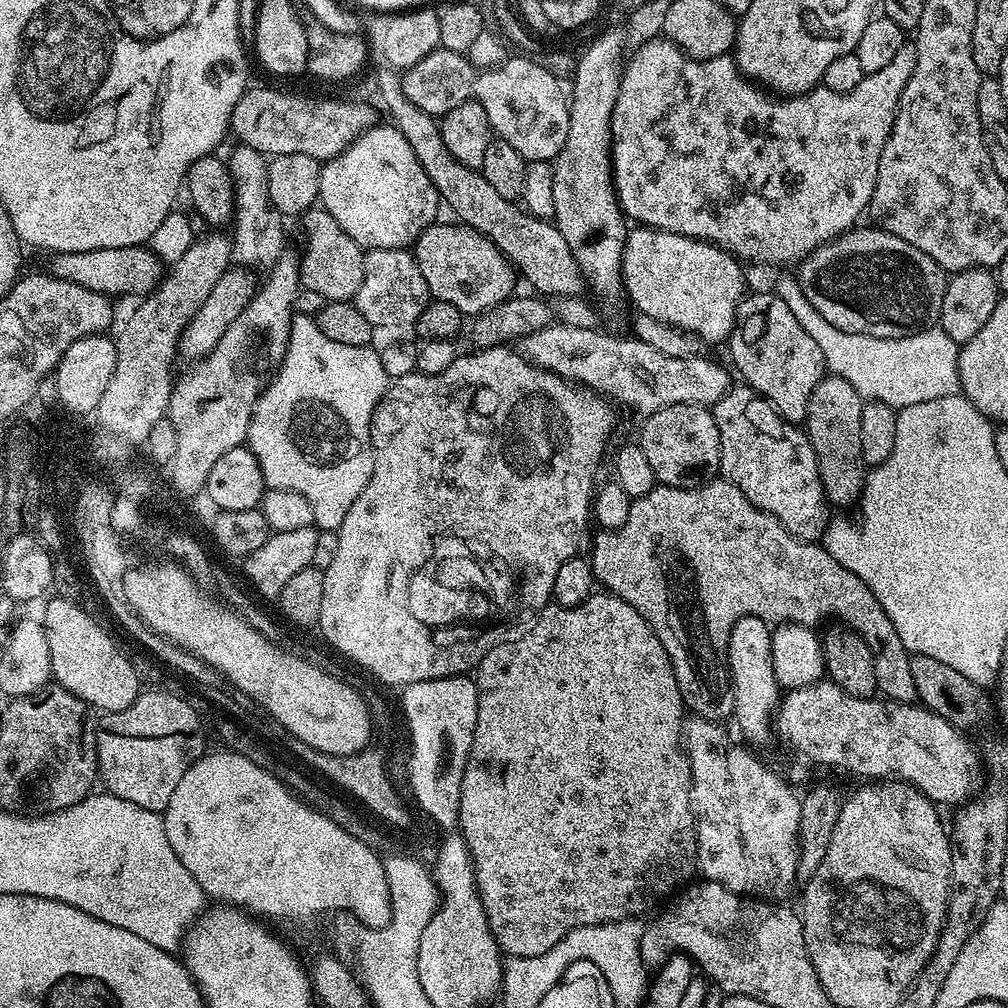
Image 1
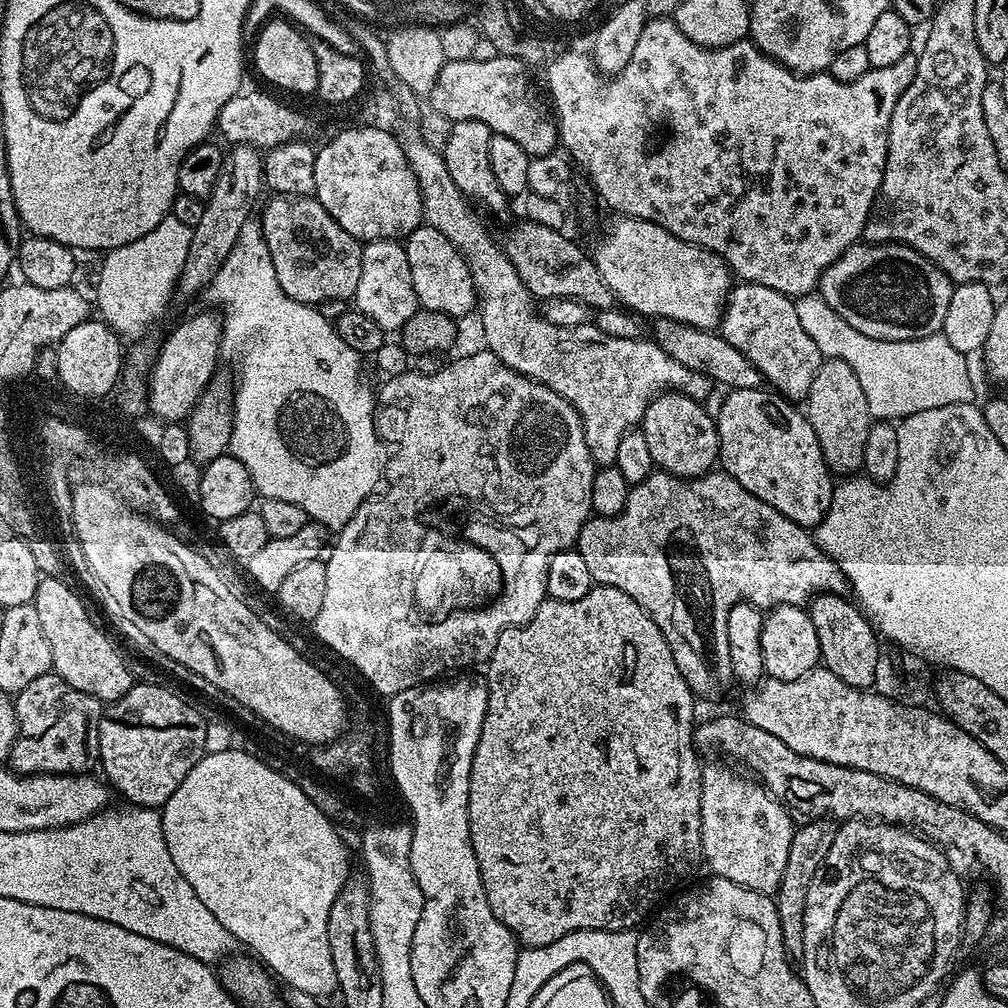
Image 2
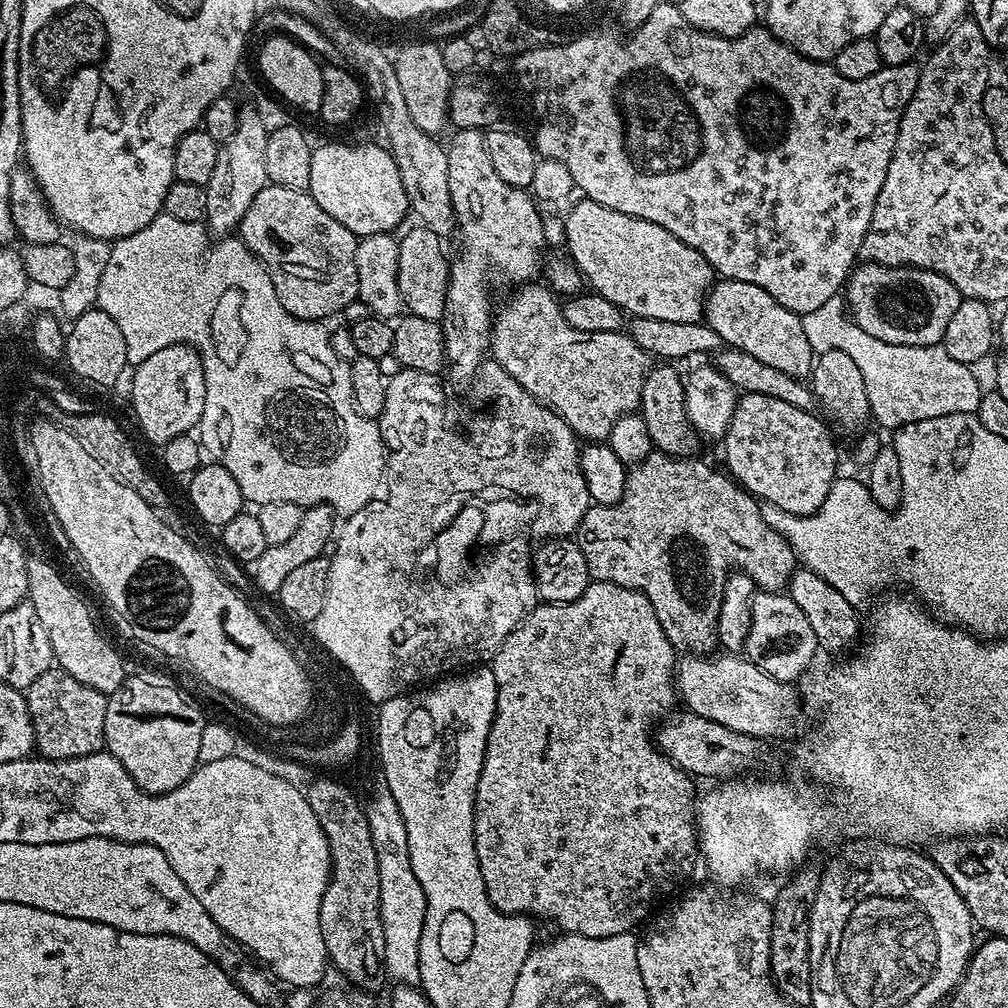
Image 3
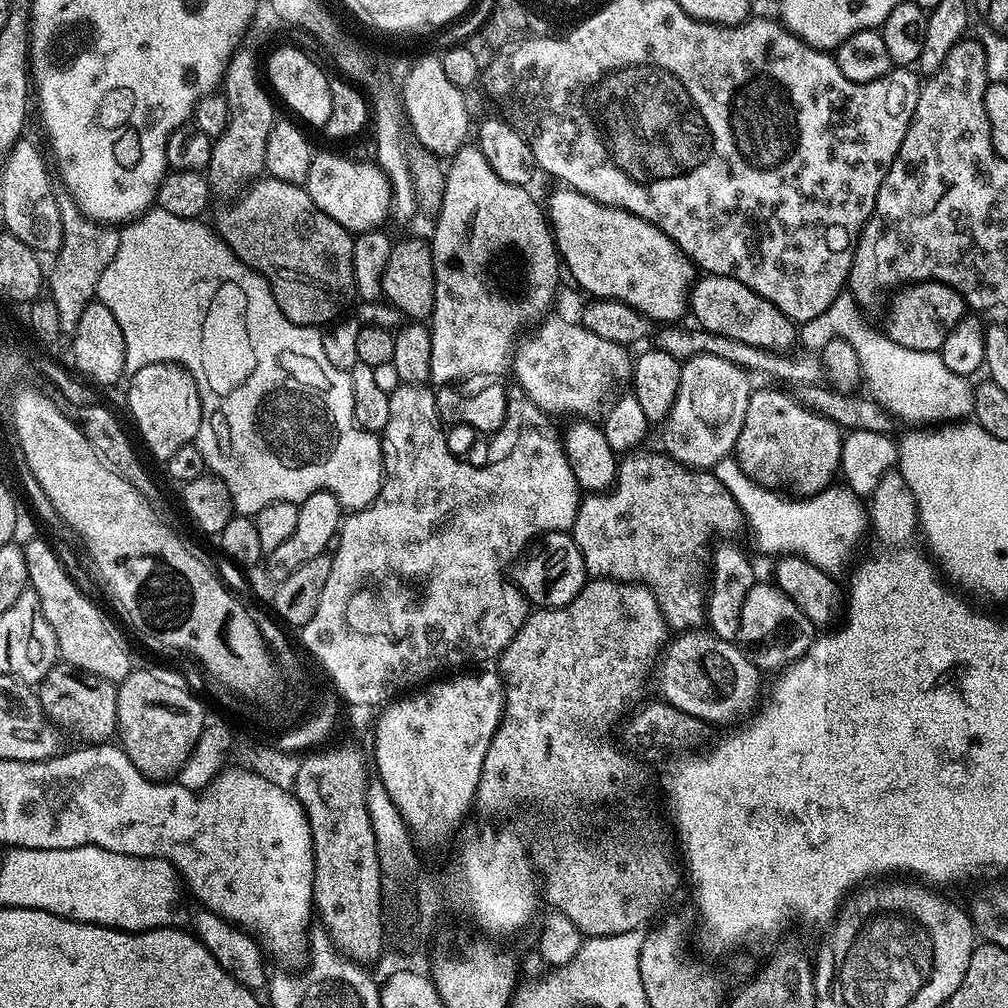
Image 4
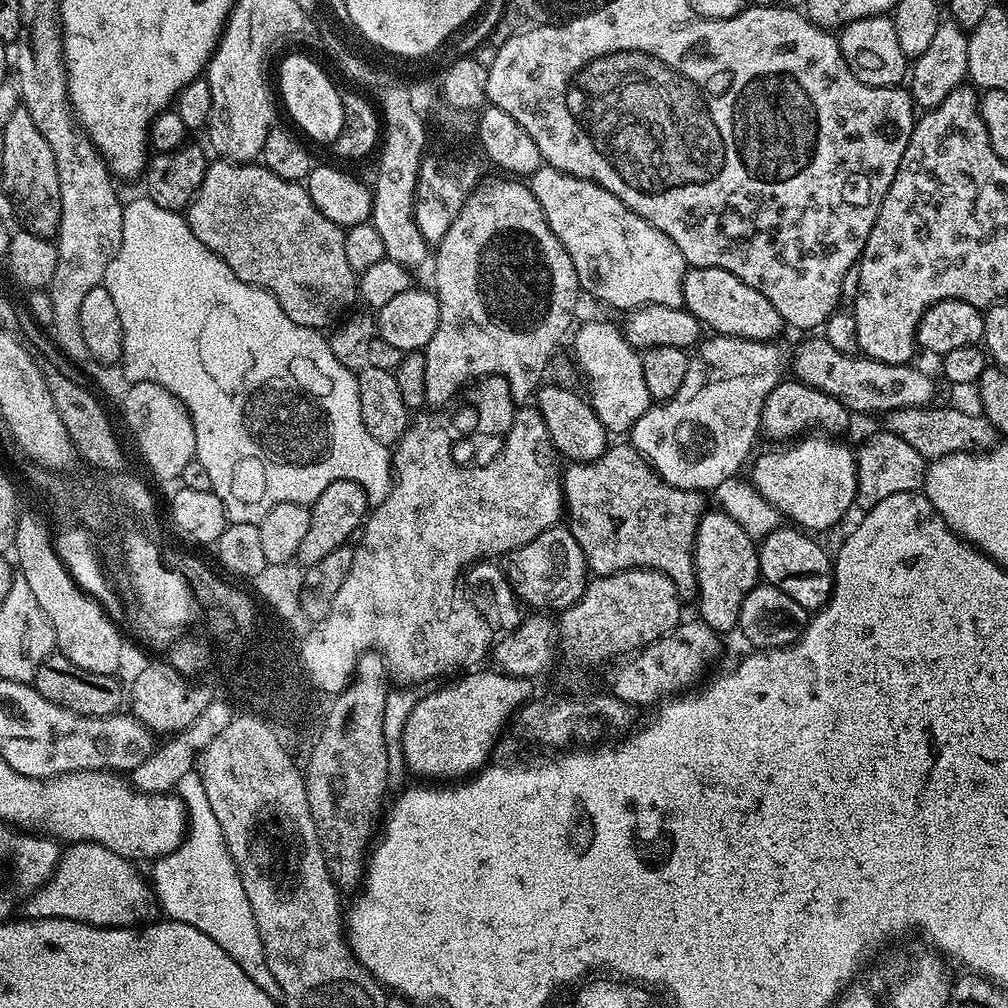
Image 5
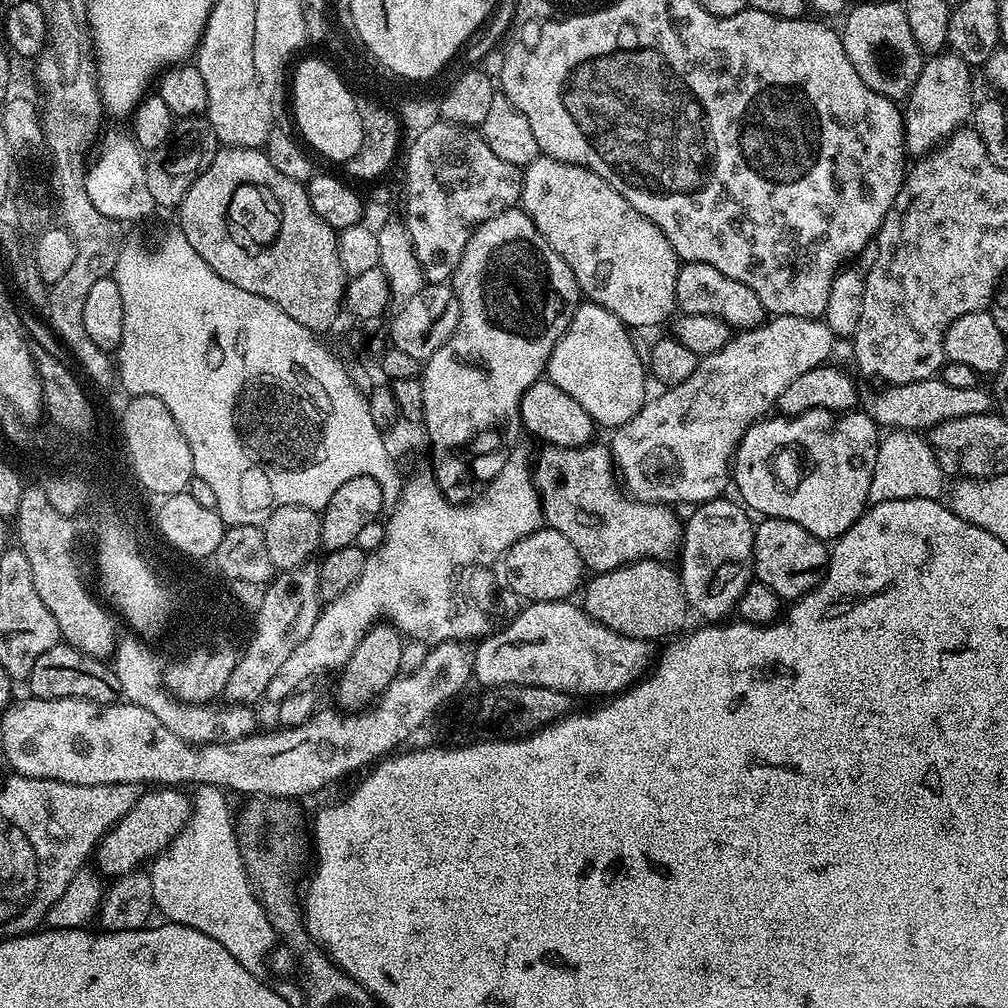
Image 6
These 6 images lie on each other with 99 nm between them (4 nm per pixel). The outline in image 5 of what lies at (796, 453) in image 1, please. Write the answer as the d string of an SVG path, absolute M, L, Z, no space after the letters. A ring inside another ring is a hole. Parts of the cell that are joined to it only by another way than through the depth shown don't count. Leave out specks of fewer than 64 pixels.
M795 378L781 379L774 390L770 390L770 398L762 406L760 415L760 431L766 437L776 440L772 442L791 442L807 433L809 430L819 430L824 434L844 434L848 428L850 413L838 398L810 387Z

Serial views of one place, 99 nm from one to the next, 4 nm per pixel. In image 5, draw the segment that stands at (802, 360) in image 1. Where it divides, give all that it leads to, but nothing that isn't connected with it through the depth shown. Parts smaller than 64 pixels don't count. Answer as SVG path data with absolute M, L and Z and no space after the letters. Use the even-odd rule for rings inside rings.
M689 267L684 275L683 307L693 312L705 329L712 328L708 330L722 336L772 342L777 339L776 335L786 328L778 310L774 310L770 298L758 294L754 286L746 286L742 278L734 278L730 270Z

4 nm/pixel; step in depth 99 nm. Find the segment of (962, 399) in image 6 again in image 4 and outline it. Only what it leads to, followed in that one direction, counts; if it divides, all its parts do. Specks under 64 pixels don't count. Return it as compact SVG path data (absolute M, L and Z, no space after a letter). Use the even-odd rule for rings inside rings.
M680 326L665 327L668 329L661 332L658 344L659 347L662 347L672 357L681 362L706 352L714 354L715 357L722 357L728 362L734 362L736 366L742 366L749 374L761 372L764 376L773 376L776 380L785 380L786 383L793 384L793 386L815 384L821 379L822 363L819 355L791 356L793 353L788 350L776 351L770 348L750 346L746 342L738 342L737 339L726 338L725 335L716 335L701 328L694 328L694 331L690 331L686 328L676 327Z

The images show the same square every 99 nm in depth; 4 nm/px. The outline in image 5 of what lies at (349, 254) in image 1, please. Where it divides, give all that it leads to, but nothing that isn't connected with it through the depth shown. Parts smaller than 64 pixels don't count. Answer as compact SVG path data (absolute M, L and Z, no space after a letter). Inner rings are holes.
M213 159L202 186L186 209L186 219L198 242L214 250L214 254L218 254L218 258L222 258L222 262L242 278L242 282L250 282L272 293L282 310L286 310L298 326L327 329L327 324L335 325L339 316L352 303L357 303L358 273L346 259L345 229L330 222L330 218L314 206L303 183L278 178L278 174L264 167L263 163Z

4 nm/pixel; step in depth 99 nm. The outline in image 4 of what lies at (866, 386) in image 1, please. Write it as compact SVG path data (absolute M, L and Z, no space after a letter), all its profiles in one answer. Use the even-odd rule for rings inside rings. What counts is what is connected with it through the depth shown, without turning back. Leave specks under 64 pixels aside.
M845 288L822 314L799 327L799 343L804 344L807 351L818 352L831 338L840 337L849 342L858 355L863 381L868 384L867 393L899 421L944 424L971 415L973 389L969 381L947 369L939 352L909 350L899 346L887 333L872 328L863 315L860 304Z

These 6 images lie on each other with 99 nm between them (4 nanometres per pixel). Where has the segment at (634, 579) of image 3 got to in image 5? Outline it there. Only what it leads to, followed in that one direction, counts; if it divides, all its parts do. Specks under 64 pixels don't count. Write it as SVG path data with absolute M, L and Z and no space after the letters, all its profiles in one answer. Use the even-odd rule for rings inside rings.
M628 442L613 443L594 462L569 463L563 469L562 483L566 526L582 550L589 573L609 576L625 572L627 568L653 568L674 582L681 597L688 598L695 593L696 567L692 551L696 549L696 527L706 511L705 493L670 486Z

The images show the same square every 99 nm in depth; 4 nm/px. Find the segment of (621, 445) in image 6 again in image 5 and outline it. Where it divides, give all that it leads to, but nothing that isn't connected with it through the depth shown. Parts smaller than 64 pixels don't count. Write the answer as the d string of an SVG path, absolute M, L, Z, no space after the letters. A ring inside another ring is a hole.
M719 334L709 337L709 340L707 337L695 349L694 355L689 359L686 378L682 378L678 394L674 394L669 400L653 403L646 414L642 414L638 422L634 422L630 433L632 447L639 450L640 455L666 483L682 490L705 494L722 486L726 478L737 475L741 471L739 468L744 463L749 463L756 436L761 435L762 406L766 398L770 398L770 390L780 384L786 372L786 356L784 360L784 352L779 348L779 343Z

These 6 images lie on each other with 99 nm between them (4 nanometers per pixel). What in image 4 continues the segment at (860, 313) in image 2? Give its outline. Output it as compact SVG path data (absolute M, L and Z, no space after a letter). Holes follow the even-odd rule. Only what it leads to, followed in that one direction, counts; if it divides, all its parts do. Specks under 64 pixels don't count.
M923 280L899 291L888 318L887 336L909 350L939 352L942 342L966 315L964 300L953 288L936 280Z

